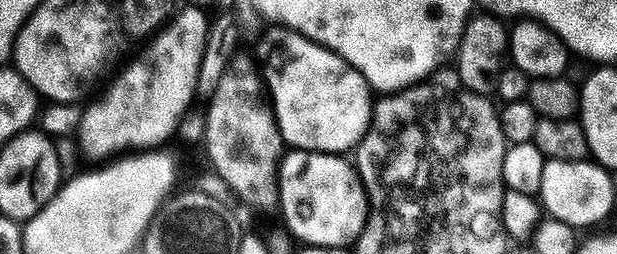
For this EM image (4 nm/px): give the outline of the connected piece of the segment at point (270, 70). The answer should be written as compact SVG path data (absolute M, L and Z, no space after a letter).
M279 26L267 30L264 44L269 52L264 64L262 60L262 75L285 145L306 152L351 153L372 123L374 92L368 87L366 78L362 78L362 74L358 74L358 70L354 70L354 66L347 64L341 56L302 34Z

